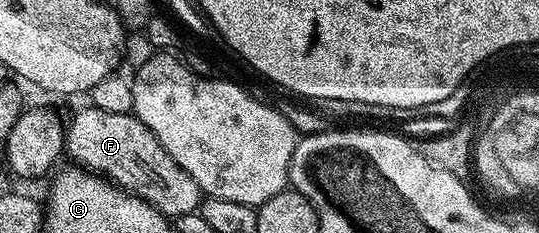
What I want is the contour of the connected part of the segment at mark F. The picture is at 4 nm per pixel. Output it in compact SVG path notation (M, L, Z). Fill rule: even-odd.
M86 105L74 113L73 120L68 120L63 151L76 166L104 175L110 183L137 195L166 217L191 215L200 208L203 193L199 185L159 145L155 133L132 113L103 113L103 109Z

